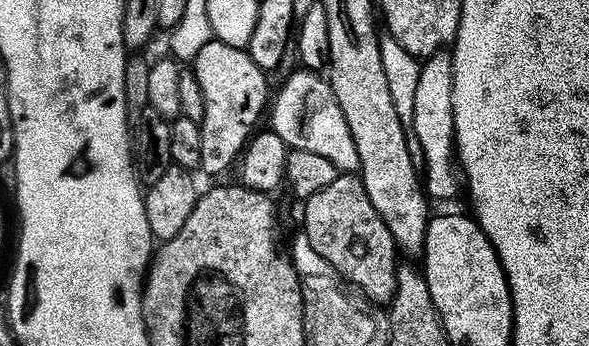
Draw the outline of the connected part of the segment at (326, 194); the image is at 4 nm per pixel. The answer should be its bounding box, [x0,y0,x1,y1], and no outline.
[301,173,397,304]

